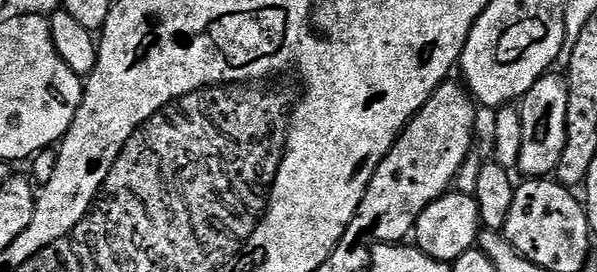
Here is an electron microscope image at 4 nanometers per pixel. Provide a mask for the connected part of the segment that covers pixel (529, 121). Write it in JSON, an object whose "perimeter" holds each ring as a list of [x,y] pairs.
{"perimeter":[[[549,71],[526,91],[526,95],[518,102],[520,118],[522,119],[522,148],[518,154],[516,169],[524,179],[548,179],[553,176],[558,167],[558,159],[562,159],[562,150],[566,147],[566,107],[570,107],[568,83],[563,76]]]}

